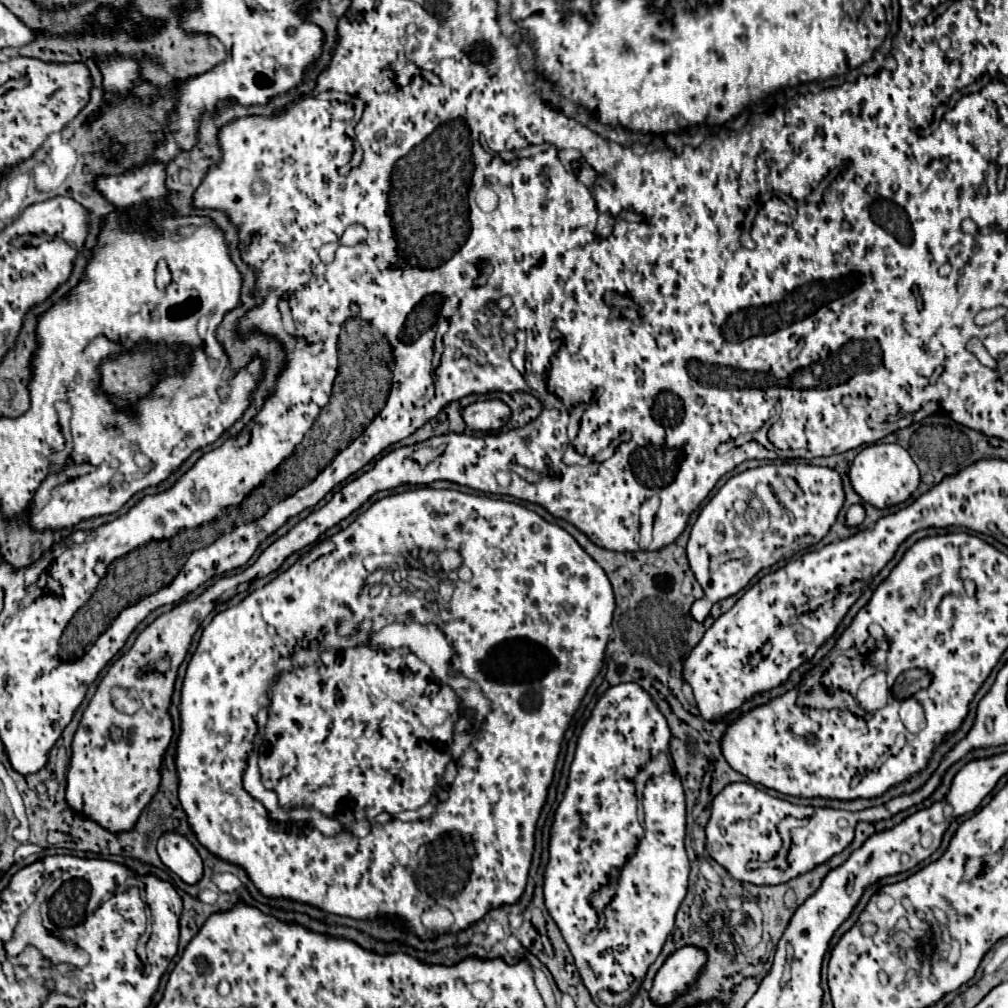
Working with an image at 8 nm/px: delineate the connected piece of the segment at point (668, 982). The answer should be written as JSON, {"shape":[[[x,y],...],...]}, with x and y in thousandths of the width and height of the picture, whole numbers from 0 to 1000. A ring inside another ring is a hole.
{"shape":[[[678,939],[670,943],[650,967],[646,991],[654,997],[666,995],[674,985],[678,985],[686,975],[689,975],[689,967],[693,967],[693,959],[697,959],[695,941]]]}

